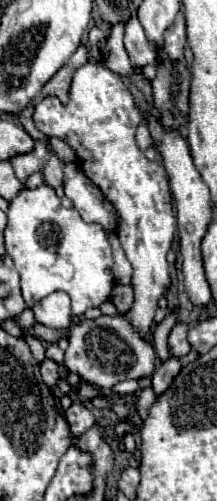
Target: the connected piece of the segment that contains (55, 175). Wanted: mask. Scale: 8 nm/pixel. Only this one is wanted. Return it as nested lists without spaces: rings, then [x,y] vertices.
[[[53,154],[41,174],[43,174],[43,182],[53,190],[57,190],[63,184],[63,162]]]

